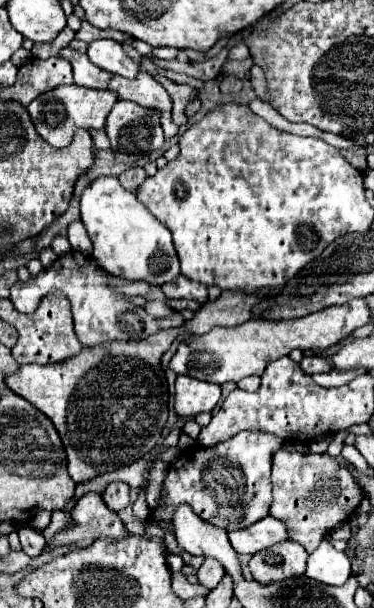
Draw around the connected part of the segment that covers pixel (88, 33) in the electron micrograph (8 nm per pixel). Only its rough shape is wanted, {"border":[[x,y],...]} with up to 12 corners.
{"border":[[86,19],[75,38],[89,44],[97,39],[121,42],[128,36],[112,28],[97,28]]}

